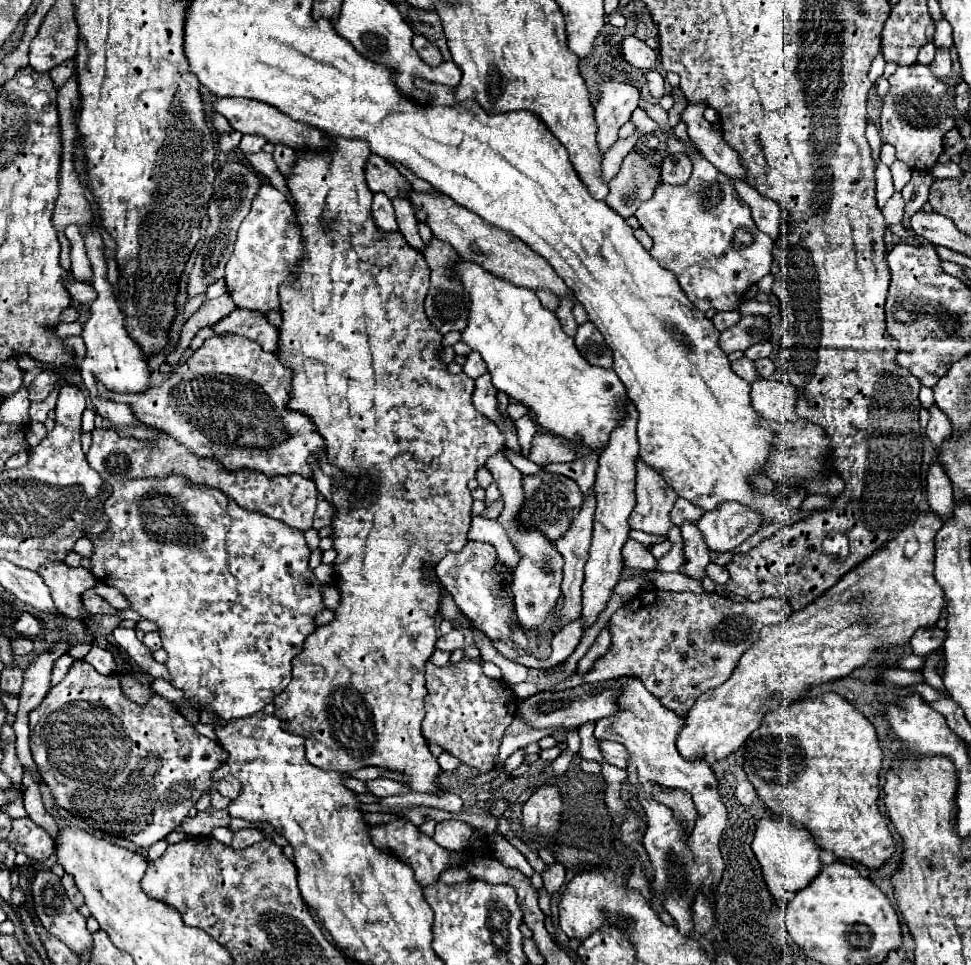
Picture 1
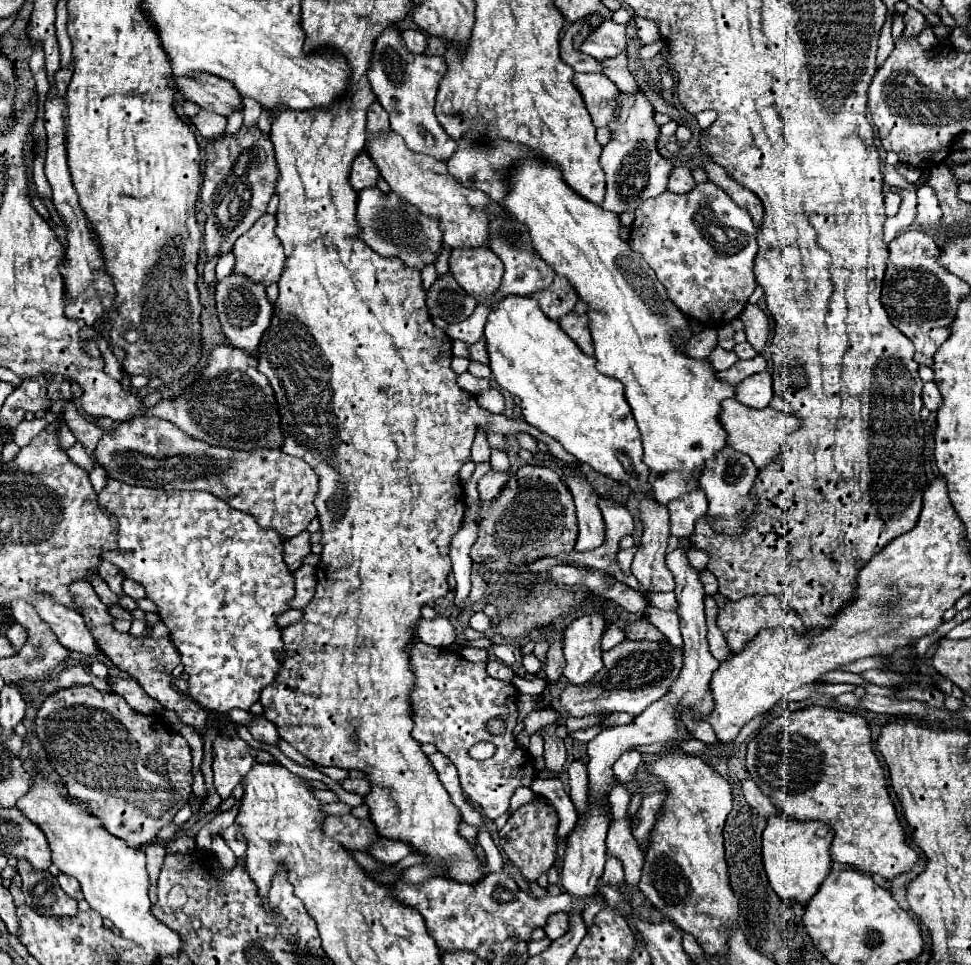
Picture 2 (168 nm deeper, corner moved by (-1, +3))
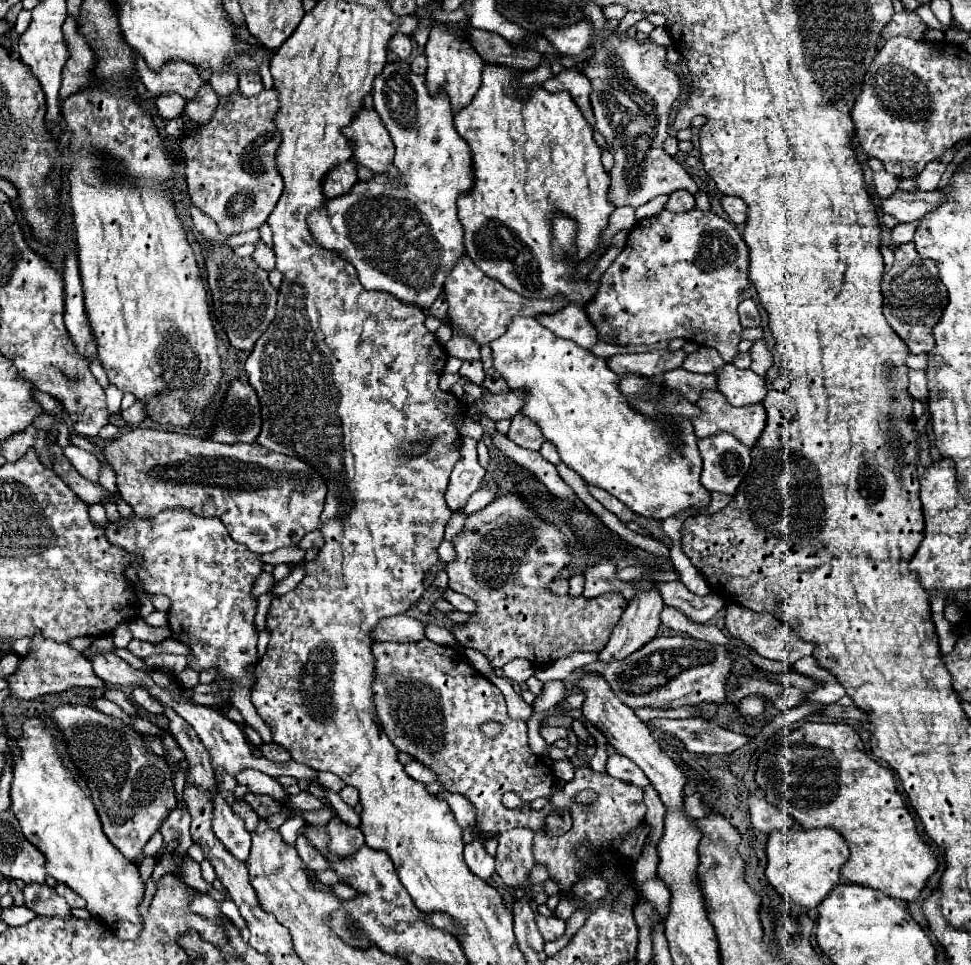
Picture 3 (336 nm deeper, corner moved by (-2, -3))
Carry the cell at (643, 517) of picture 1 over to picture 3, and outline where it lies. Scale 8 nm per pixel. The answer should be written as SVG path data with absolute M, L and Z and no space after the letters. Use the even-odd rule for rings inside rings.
M641 579L641 581L633 581L633 585L639 589L639 593L635 595L633 601L629 601L623 617L619 619L619 623L615 625L607 647L603 647L603 651L599 651L599 661L609 663L615 659L625 659L627 655L631 655L633 651L639 651L639 647L643 647L647 641L651 641L657 635L657 627L659 627L659 613L663 609L663 599L661 595L655 591L655 583Z

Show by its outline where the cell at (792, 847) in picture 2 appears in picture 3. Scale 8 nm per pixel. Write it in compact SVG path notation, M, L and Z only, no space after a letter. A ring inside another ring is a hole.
M787 829L773 831L767 843L767 881L783 897L789 897L801 907L817 907L841 883L841 867L849 859L845 839L833 829Z

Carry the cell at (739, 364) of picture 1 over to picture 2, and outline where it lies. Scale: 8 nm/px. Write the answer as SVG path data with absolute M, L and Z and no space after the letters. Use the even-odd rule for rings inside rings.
M716 347L716 349L710 353L708 361L714 365L716 371L726 371L726 369L730 369L732 365L738 363L738 357L736 357L734 351L724 351L722 347Z

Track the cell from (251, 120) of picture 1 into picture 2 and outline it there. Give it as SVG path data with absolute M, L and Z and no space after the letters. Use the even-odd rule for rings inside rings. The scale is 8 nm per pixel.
M198 73L194 77L178 77L174 79L176 87L182 89L180 93L188 99L198 103L204 111L212 111L218 115L232 115L234 111L242 111L242 95L230 81L222 81L220 77Z

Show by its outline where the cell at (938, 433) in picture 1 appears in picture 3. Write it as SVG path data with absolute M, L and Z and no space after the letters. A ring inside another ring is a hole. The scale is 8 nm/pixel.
M909 371L909 393L913 399L927 399L927 377L925 371Z

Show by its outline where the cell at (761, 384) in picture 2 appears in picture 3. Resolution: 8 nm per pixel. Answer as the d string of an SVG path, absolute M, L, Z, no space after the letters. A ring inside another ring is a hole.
M727 363L715 371L715 377L719 379L719 393L723 393L727 401L737 407L761 403L767 393L765 379L751 369L741 371L735 365Z

